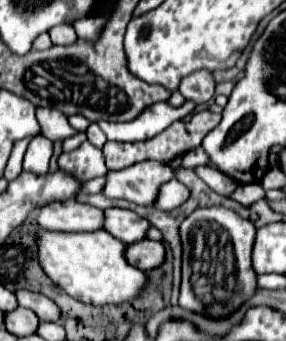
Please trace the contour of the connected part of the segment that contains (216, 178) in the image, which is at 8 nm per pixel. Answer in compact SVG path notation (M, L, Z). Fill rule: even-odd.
M197 167L195 173L197 173L215 193L219 193L219 195L229 197L229 195L237 189L237 183L235 183L231 177L219 173L219 171L211 169L211 167Z

